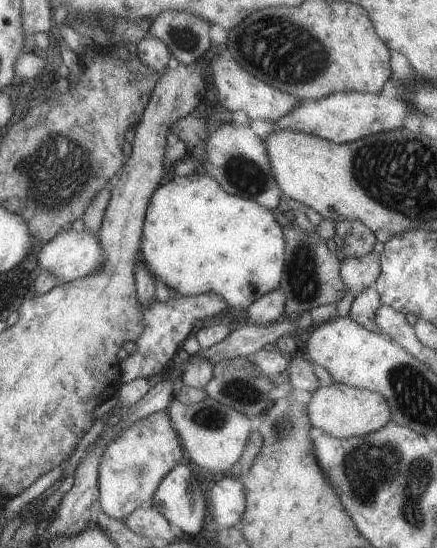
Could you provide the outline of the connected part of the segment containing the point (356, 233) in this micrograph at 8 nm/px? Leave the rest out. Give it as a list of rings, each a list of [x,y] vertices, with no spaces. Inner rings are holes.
[[[344,218],[334,221],[334,232],[345,243],[346,258],[360,258],[368,252],[372,252],[376,243],[374,232],[371,232],[360,220],[344,220]]]

